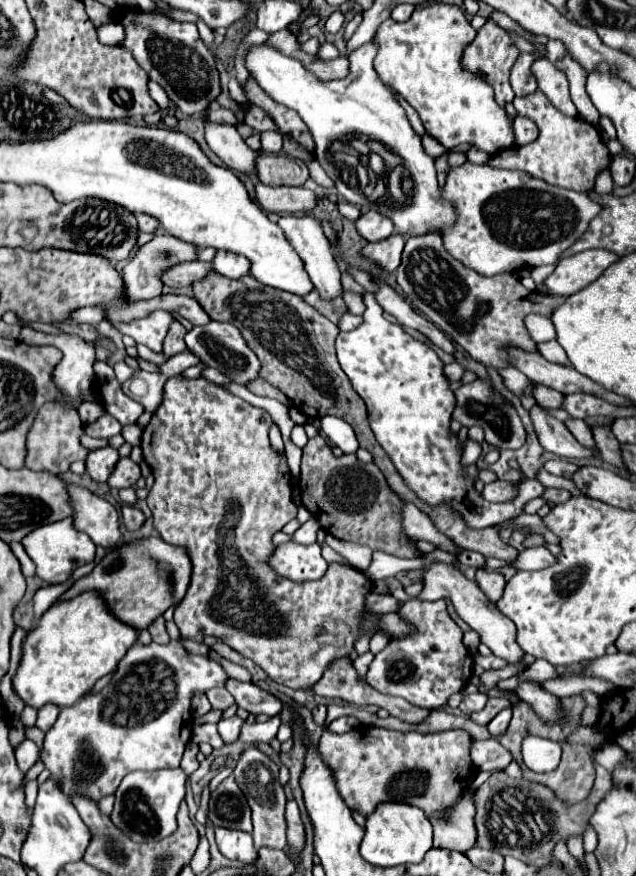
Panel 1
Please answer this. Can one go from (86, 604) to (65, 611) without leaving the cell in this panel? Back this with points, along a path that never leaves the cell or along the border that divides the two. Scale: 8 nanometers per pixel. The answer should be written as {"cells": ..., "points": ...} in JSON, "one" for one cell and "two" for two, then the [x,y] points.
{"cells":"one","points":[[73,616]]}

